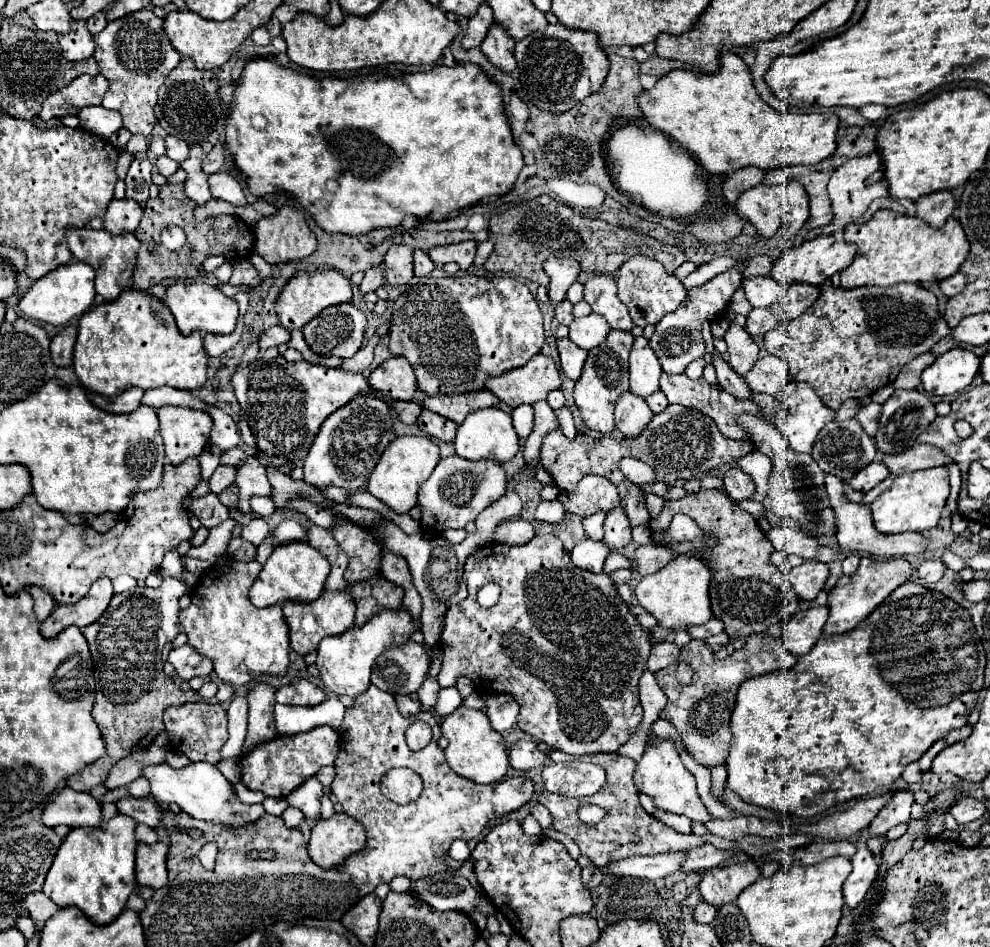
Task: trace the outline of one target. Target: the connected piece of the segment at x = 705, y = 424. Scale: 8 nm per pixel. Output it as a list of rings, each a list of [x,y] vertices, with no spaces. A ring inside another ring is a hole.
[[[668,405],[662,413],[654,415],[652,421],[634,439],[628,439],[628,437],[614,439],[608,435],[596,439],[586,433],[578,433],[574,439],[568,439],[560,429],[554,429],[542,441],[540,461],[542,461],[542,467],[552,475],[554,485],[564,493],[576,491],[578,481],[588,473],[600,473],[608,477],[620,489],[620,497],[624,501],[630,523],[646,525],[650,517],[646,503],[642,503],[646,493],[642,485],[630,483],[622,475],[620,459],[624,457],[640,459],[654,469],[656,481],[662,481],[668,485],[684,485],[690,479],[704,477],[712,469],[720,469],[724,465],[736,463],[742,455],[750,451],[754,451],[754,445],[750,441],[734,441],[734,439],[724,437],[712,417],[700,411],[682,407],[682,405]]]

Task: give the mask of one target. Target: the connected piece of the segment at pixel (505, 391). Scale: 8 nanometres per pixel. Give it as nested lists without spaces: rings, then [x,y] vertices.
[[[538,353],[522,367],[490,377],[486,381],[486,389],[490,389],[506,405],[518,407],[522,403],[546,399],[546,393],[550,389],[558,389],[560,383],[562,379],[552,357]]]

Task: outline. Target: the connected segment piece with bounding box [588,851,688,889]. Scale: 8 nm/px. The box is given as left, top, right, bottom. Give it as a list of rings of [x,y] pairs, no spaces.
[[[678,851],[678,853],[660,853],[654,857],[628,857],[624,861],[612,861],[612,865],[604,867],[602,873],[590,879],[588,889],[594,889],[596,885],[600,885],[602,877],[610,873],[646,877],[646,879],[662,879],[662,877],[668,877],[680,871],[686,857],[688,857],[688,851]]]

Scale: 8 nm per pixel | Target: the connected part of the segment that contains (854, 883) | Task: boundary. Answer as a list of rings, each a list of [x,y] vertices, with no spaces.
[[[860,847],[856,851],[856,855],[852,857],[852,865],[854,869],[844,881],[844,901],[850,909],[854,909],[854,905],[858,905],[866,897],[878,873],[878,863],[866,847]]]

